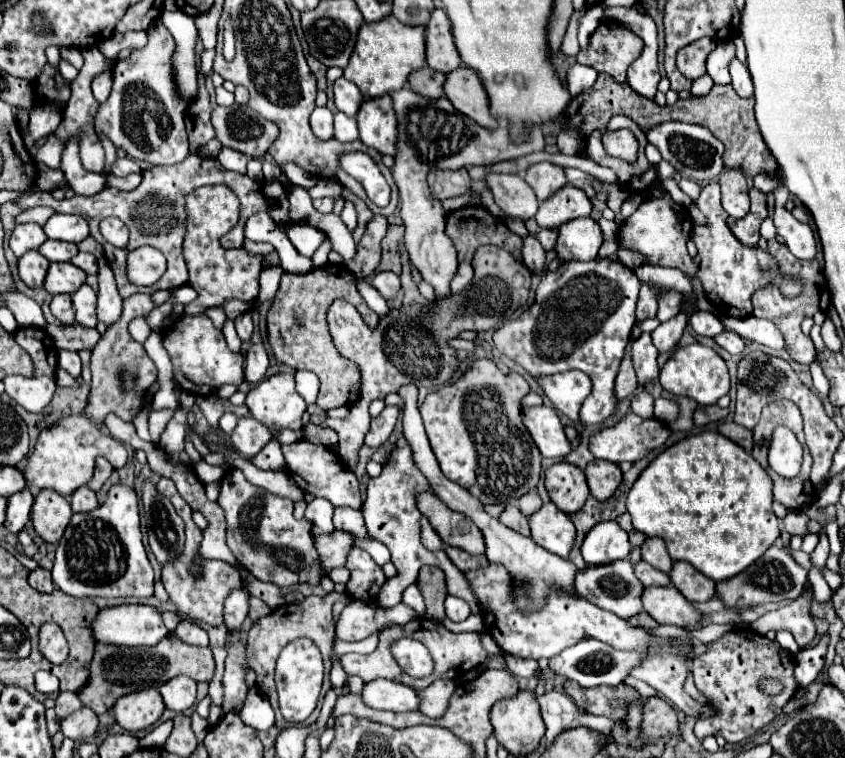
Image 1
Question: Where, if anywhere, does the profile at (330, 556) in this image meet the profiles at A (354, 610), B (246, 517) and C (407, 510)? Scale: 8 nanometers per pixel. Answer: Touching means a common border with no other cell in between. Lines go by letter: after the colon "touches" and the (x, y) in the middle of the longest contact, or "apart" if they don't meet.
A: apart
B: touches (317, 557)
C: apart

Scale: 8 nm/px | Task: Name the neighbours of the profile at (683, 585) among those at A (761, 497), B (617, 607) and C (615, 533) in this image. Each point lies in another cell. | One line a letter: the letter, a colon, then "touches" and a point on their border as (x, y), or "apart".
A: touches (696, 568)
B: apart
C: apart

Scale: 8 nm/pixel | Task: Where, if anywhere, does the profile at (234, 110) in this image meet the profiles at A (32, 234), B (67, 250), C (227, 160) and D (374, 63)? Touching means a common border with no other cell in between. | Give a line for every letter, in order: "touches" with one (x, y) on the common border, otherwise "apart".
A: apart
B: apart
C: touches (236, 151)
D: apart

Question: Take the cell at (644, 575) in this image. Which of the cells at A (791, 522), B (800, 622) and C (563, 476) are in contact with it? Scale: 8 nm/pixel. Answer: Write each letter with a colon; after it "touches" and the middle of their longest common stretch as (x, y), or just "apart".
A: apart
B: apart
C: apart

